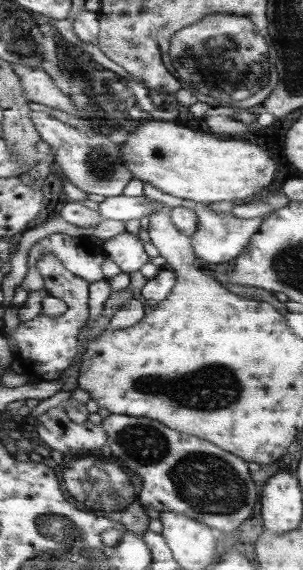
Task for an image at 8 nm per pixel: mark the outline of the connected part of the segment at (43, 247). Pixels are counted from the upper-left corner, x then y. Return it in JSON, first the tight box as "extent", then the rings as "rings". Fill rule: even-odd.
{"extent":[21,234,109,292],"rings":[[[52,234],[51,236],[38,241],[30,250],[28,260],[28,274],[26,275],[21,287],[28,292],[38,292],[42,288],[46,289],[46,279],[39,269],[39,260],[43,257],[43,254],[48,251],[57,254],[62,262],[75,274],[88,280],[91,283],[99,283],[106,279],[104,274],[104,262],[106,258],[109,258],[104,248],[96,245],[96,242],[92,240],[92,237],[77,237],[70,236],[70,234]]]}

